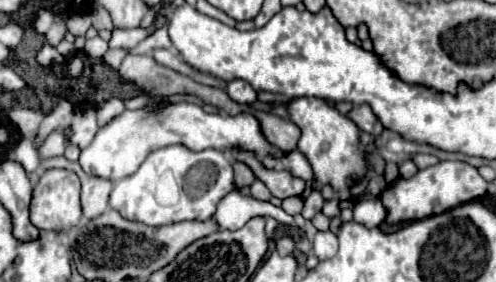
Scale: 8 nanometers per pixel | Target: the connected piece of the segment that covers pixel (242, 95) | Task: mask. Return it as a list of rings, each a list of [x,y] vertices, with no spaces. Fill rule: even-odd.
[[[235,79],[235,81],[227,83],[225,91],[227,91],[227,95],[229,95],[233,101],[237,101],[237,103],[253,103],[253,101],[257,99],[255,89],[253,89],[247,81],[243,81],[243,79]]]

